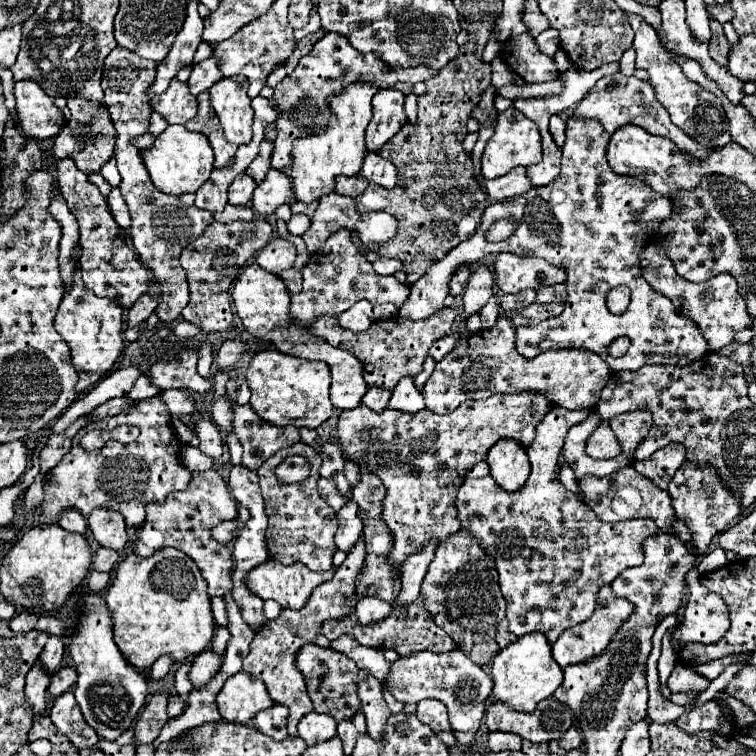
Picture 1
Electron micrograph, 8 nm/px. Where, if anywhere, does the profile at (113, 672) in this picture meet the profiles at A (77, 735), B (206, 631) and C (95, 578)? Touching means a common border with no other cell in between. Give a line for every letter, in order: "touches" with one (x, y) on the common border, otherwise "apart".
A: touches (83, 715)
B: touches (113, 638)
C: touches (92, 592)

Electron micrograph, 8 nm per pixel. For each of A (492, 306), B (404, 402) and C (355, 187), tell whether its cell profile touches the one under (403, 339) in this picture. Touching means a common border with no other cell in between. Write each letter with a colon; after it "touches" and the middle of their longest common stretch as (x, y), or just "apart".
A: apart
B: touches (399, 380)
C: apart

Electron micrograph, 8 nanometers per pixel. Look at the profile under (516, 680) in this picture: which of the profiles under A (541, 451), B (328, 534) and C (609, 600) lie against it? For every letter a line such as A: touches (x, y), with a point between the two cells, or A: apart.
A: touches (539, 632)
B: apart
C: touches (555, 659)

